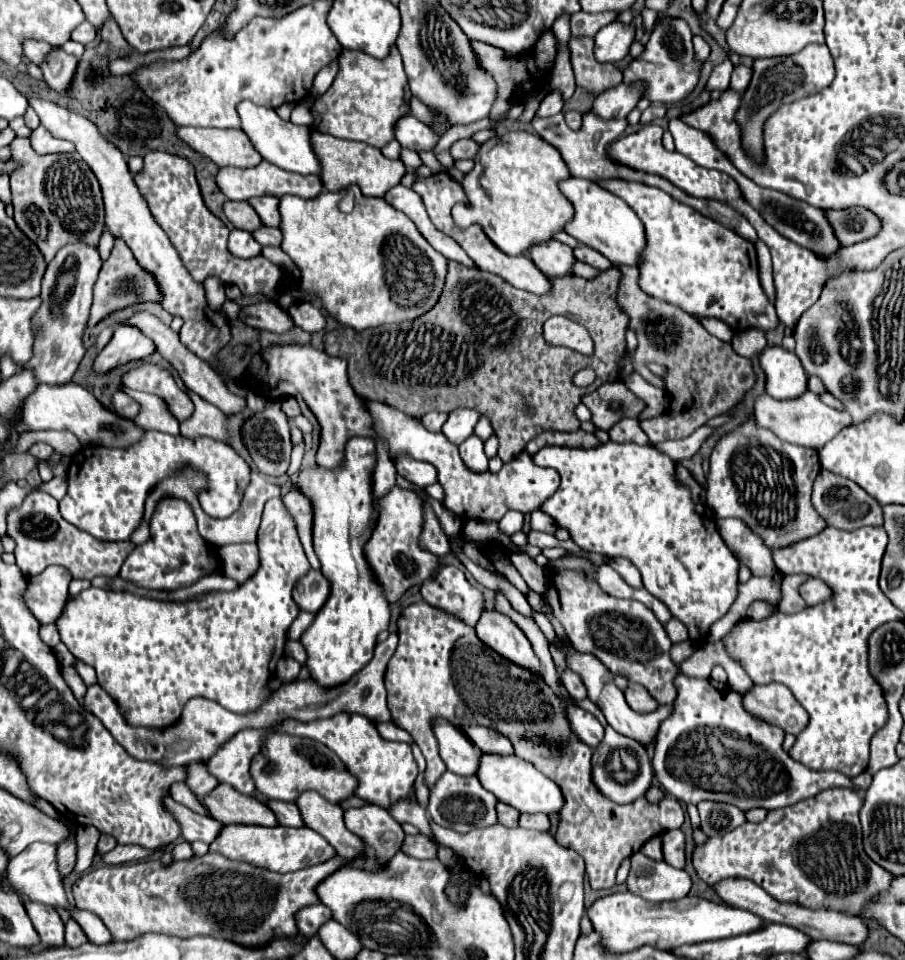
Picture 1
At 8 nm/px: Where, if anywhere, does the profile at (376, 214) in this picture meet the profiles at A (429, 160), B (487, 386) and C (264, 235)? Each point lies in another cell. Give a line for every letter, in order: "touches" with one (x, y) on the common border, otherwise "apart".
A: apart
B: touches (407, 319)
C: touches (281, 236)

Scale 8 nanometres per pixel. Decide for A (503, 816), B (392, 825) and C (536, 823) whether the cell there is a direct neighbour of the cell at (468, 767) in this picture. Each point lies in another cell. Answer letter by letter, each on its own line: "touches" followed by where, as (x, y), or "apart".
A: apart
B: apart
C: apart

